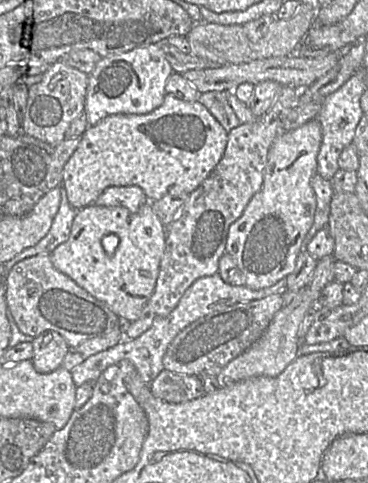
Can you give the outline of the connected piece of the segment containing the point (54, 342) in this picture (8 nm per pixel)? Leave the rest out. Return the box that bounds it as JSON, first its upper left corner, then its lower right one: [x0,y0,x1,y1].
[31,332,69,374]

